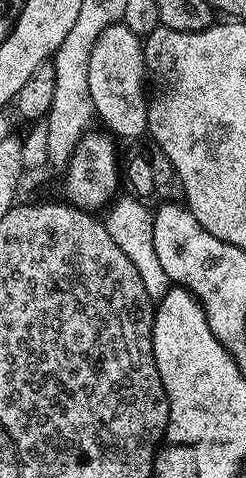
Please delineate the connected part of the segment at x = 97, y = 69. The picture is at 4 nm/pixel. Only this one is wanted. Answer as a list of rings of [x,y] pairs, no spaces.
[[[122,22],[112,24],[108,29],[104,29],[101,36],[94,42],[93,52],[90,54],[89,88],[95,119],[97,121],[100,119],[105,124],[101,125],[113,137],[119,138],[121,141],[124,139],[128,140],[127,142],[136,142],[143,137],[140,135],[145,135],[148,132],[148,101],[150,96],[146,91],[144,46],[141,37],[135,36]]]

